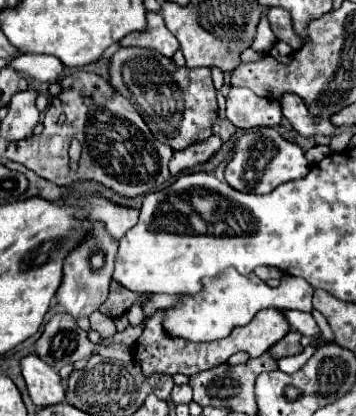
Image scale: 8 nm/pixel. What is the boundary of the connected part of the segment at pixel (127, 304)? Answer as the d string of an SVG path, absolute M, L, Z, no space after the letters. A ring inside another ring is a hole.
M112 281L110 285L110 297L108 301L100 307L100 311L112 319L124 315L134 303L140 303L140 305L146 305L150 301L152 295L144 295L144 293L134 293L130 289L126 289L124 285L120 285L118 281Z

